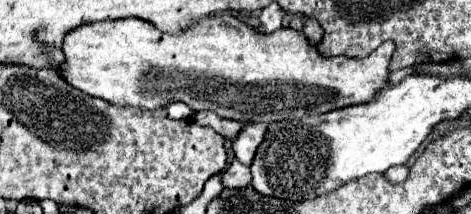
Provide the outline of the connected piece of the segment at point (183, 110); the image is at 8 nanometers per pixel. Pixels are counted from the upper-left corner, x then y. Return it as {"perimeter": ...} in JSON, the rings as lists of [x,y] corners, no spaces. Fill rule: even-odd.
{"perimeter":[[[168,104],[166,112],[174,120],[190,120],[190,118],[194,118],[194,112],[186,104]]]}

